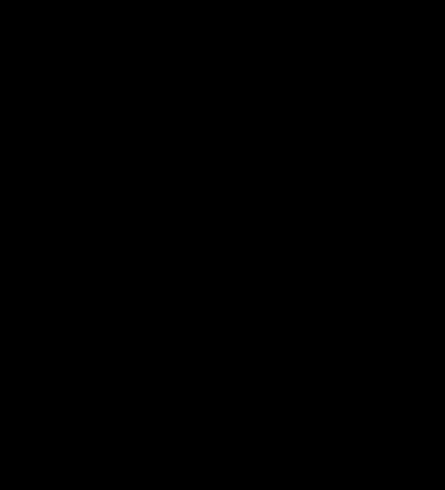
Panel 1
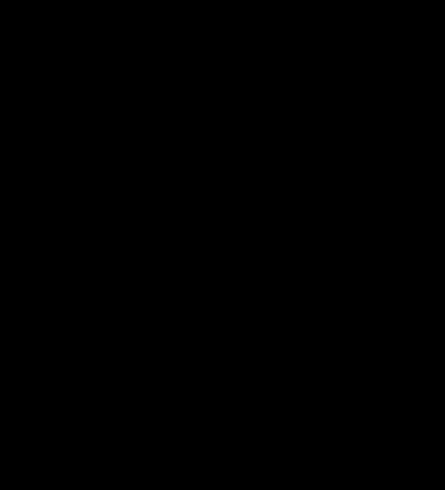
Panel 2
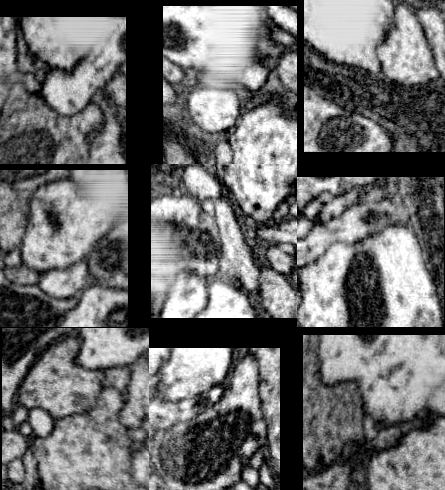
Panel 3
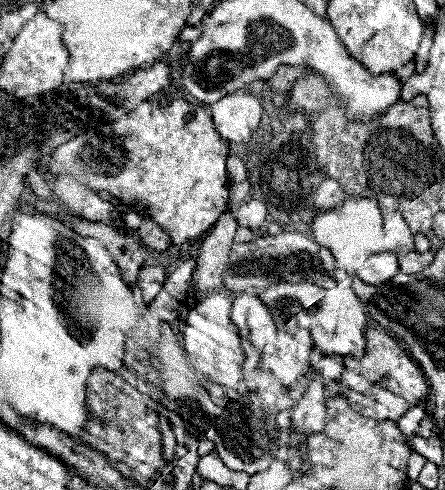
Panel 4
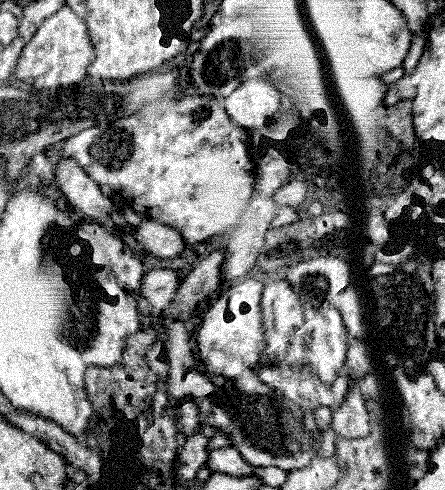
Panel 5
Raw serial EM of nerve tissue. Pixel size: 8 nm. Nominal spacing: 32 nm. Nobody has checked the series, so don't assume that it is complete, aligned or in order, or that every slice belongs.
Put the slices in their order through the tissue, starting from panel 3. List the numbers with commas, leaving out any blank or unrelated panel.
3, 4, 5

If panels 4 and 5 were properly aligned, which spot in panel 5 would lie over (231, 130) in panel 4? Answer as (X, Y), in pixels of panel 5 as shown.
(249, 118)

